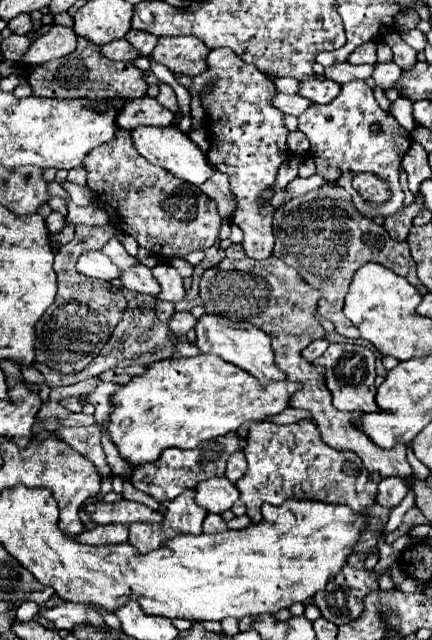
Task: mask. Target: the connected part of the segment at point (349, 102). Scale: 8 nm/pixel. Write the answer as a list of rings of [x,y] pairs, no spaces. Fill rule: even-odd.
[[[352,80],[342,86],[342,92],[338,98],[334,98],[328,104],[322,106],[310,106],[300,118],[298,118],[298,130],[304,132],[310,140],[310,152],[308,156],[314,160],[318,174],[324,178],[326,184],[338,184],[348,194],[352,194],[352,202],[358,208],[360,214],[366,218],[376,216],[392,216],[402,208],[404,202],[404,190],[400,186],[400,168],[402,158],[412,146],[410,132],[406,132],[392,112],[384,112],[376,98],[374,90],[364,80]],[[372,122],[380,122],[382,132],[374,134],[370,130]],[[360,172],[376,172],[380,178],[384,178],[390,184],[392,198],[382,206],[370,206],[366,204],[352,188],[352,178]]]

